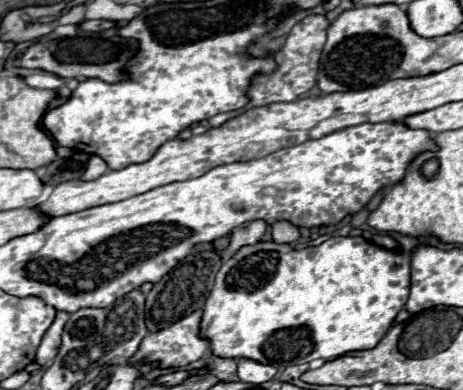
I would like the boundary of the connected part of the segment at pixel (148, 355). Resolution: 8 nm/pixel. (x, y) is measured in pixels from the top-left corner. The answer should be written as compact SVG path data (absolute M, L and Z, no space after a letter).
M197 309L195 313L179 319L177 323L149 333L139 351L129 359L131 365L141 365L145 361L159 361L159 367L187 367L189 363L197 361L207 349L209 341L201 337L199 323L203 311Z

